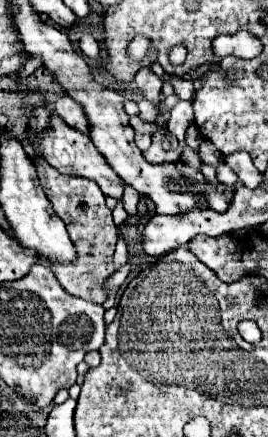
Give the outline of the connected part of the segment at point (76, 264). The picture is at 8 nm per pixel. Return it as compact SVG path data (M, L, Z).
M41 155L35 157L35 165L37 165L37 173L45 173L41 187L47 199L51 201L55 213L65 221L69 239L73 241L75 253L77 253L77 261L73 261L73 265L51 265L49 269L53 269L59 285L67 293L79 299L103 305L103 301L109 295L105 289L105 283L115 273L113 253L115 253L115 243L119 237L119 231L111 217L111 209L105 205L105 195L101 193L95 181L77 177L77 175L59 173L57 169L49 167Z

